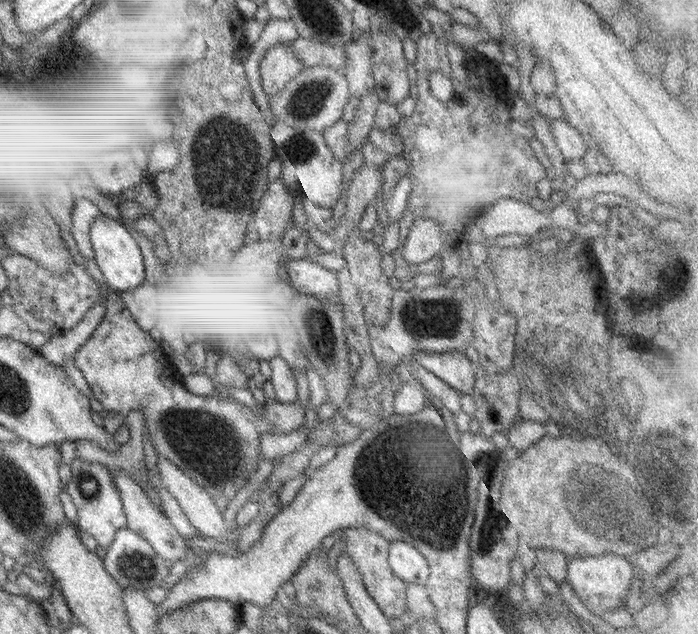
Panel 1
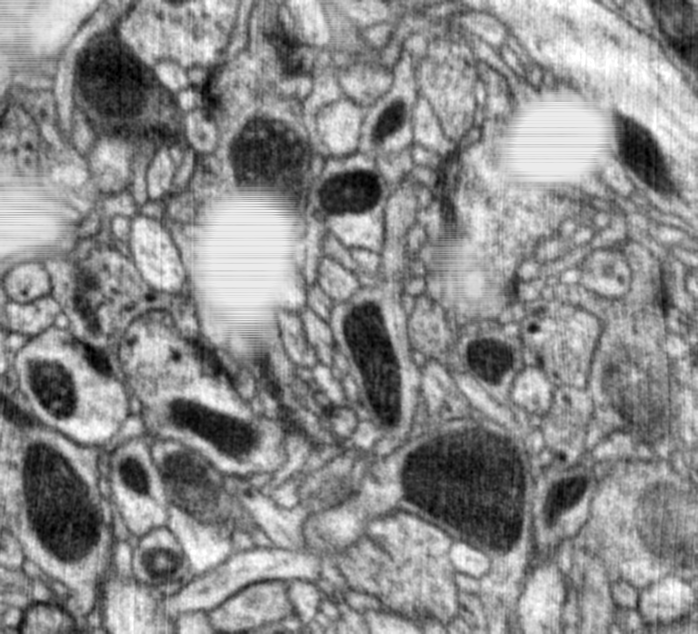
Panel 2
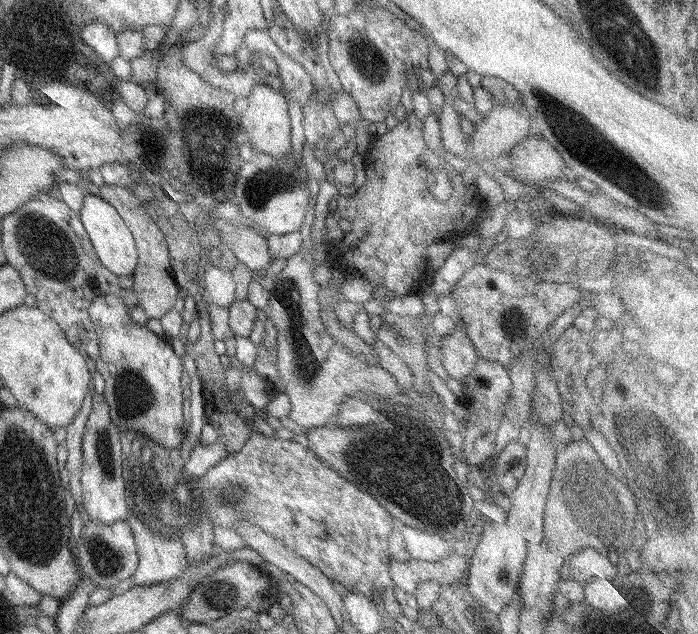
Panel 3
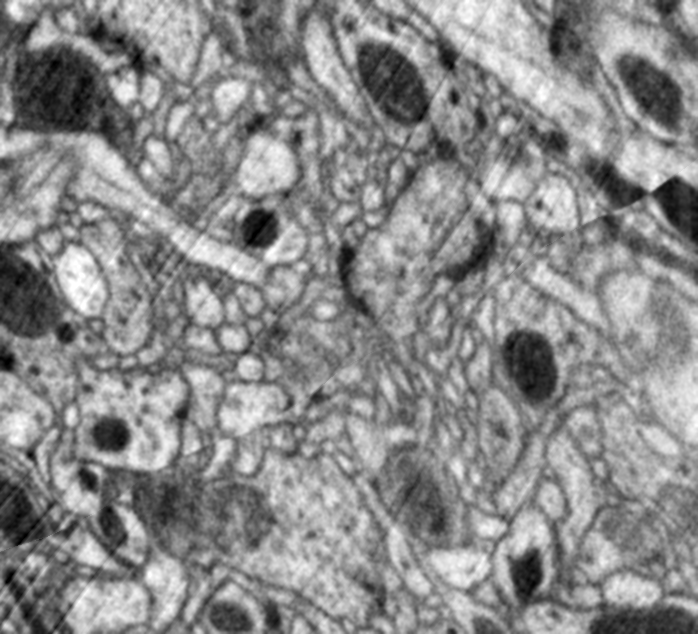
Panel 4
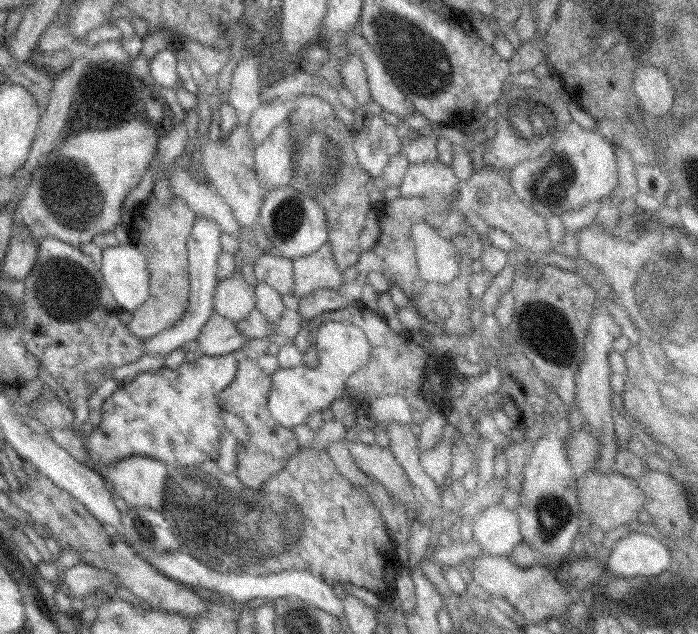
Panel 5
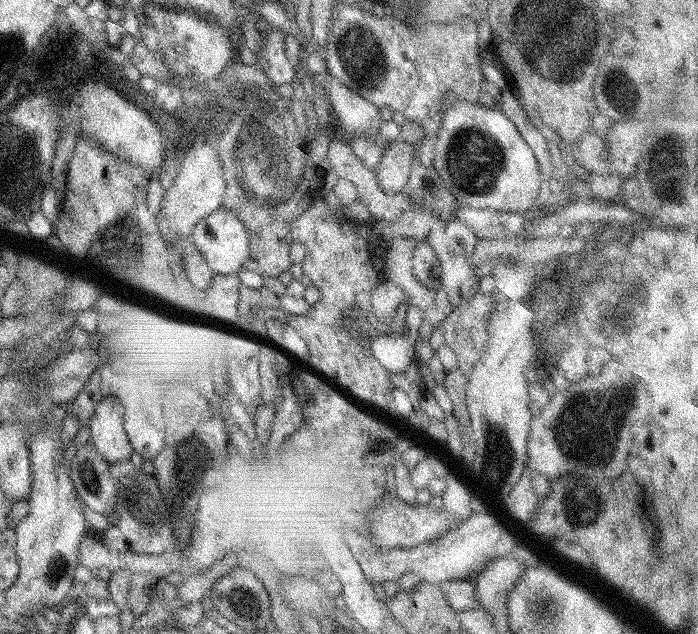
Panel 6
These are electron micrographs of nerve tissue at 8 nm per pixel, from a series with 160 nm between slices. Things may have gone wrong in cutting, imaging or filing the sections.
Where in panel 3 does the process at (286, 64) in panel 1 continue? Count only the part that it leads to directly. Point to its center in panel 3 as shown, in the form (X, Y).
(267, 128)

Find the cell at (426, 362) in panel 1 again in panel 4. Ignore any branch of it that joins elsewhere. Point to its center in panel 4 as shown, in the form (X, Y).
(477, 369)

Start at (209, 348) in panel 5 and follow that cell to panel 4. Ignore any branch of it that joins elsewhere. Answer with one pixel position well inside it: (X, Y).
(200, 338)

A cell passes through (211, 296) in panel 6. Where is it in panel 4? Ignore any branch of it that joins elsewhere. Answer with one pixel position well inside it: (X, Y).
(279, 295)

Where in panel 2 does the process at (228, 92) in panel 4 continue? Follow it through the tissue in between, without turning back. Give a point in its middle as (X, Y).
(306, 9)

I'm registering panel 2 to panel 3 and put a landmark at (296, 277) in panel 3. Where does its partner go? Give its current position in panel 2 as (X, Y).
(373, 302)

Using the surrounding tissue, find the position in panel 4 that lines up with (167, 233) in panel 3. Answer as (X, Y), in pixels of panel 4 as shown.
(149, 263)

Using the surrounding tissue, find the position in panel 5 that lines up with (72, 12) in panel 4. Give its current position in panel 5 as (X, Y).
(115, 16)

